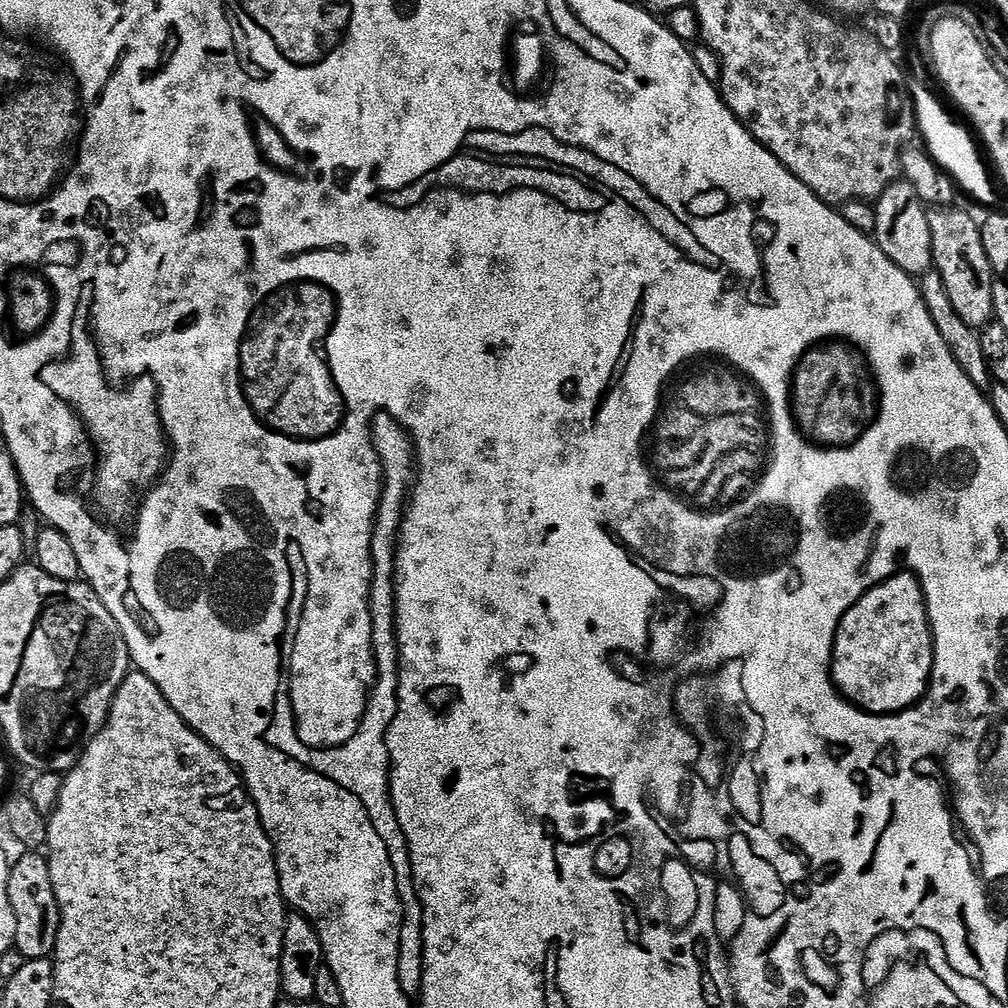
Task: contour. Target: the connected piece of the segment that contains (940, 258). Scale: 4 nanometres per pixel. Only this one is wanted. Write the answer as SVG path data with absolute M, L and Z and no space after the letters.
M936 206L928 213L932 235L932 262L934 271L940 275L950 294L950 303L966 322L966 326L977 330L993 323L994 273L990 258L986 258L986 246L982 246L980 224L960 206Z

